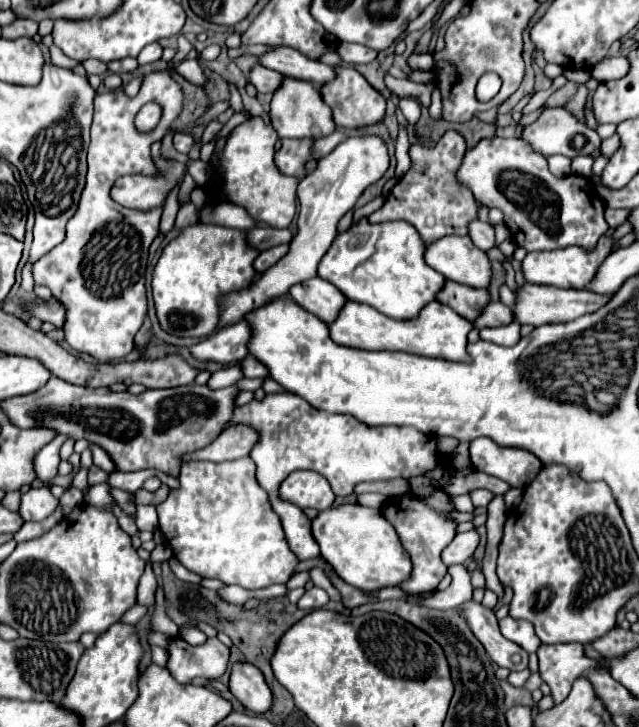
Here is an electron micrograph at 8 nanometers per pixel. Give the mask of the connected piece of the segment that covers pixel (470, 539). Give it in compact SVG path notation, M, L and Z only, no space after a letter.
M467 531L467 533L459 533L459 535L455 535L455 539L443 549L443 553L441 553L441 559L443 559L443 563L447 565L447 567L451 567L451 565L461 565L461 563L465 563L467 559L471 559L473 557L473 551L477 549L477 545L479 545L479 535L477 535L477 531Z

